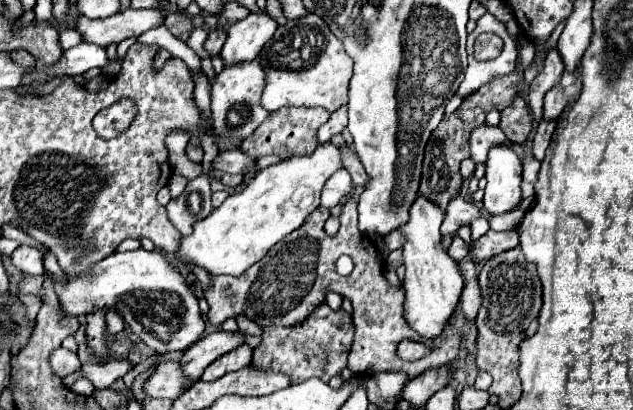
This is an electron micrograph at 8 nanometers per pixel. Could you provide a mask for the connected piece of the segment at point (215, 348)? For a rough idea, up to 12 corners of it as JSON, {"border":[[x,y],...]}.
{"border":[[216,330],[190,346],[180,364],[198,380],[208,364],[244,342],[244,332]]}

